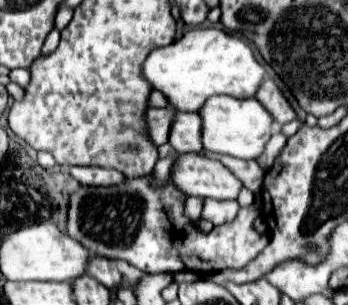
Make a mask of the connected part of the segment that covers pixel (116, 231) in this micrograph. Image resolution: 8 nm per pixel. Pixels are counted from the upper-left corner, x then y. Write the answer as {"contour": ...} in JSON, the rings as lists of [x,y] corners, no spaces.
{"contour":[[[150,177],[126,179],[114,187],[80,187],[80,191],[70,195],[68,235],[92,255],[124,259],[146,273],[194,271],[202,275],[226,267],[242,267],[266,247],[268,237],[260,235],[252,225],[262,213],[262,204],[242,207],[231,223],[202,233],[184,217],[184,199],[186,195],[170,181],[162,189],[152,189]]]}

